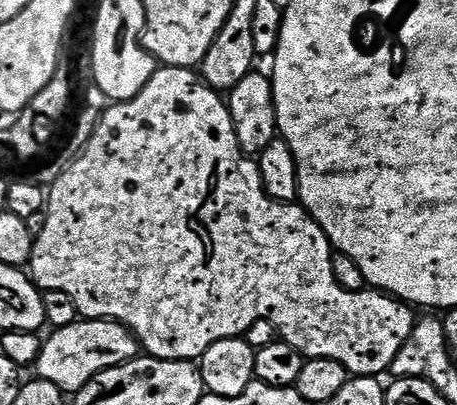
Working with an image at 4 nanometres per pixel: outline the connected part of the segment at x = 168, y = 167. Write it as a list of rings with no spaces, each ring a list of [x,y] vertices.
[[[156,68],[149,83],[145,83],[136,97],[108,104],[89,143],[79,152],[75,162],[58,174],[54,181],[55,186],[47,193],[45,216],[42,218],[43,230],[38,230],[29,262],[31,280],[43,291],[65,291],[65,295],[73,299],[80,318],[105,317],[126,325],[139,340],[146,356],[166,361],[198,362],[203,353],[213,347],[213,343],[230,337],[243,337],[247,329],[257,323],[257,319],[269,319],[276,334],[297,347],[304,358],[333,359],[345,366],[348,374],[379,377],[390,370],[393,359],[397,359],[397,351],[401,351],[405,339],[409,339],[413,331],[417,313],[412,306],[371,287],[358,289],[354,293],[337,283],[331,262],[331,240],[302,204],[274,201],[265,191],[258,160],[243,153],[237,143],[237,131],[233,127],[231,110],[228,109],[226,100],[221,96],[220,90],[210,89],[195,69]]]

